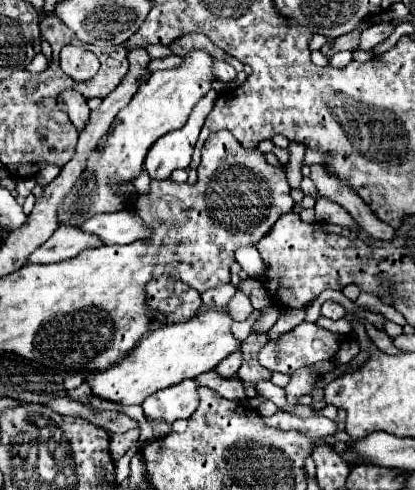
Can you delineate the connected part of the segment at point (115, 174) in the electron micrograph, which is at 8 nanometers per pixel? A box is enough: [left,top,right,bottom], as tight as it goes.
[57,50,215,226]

